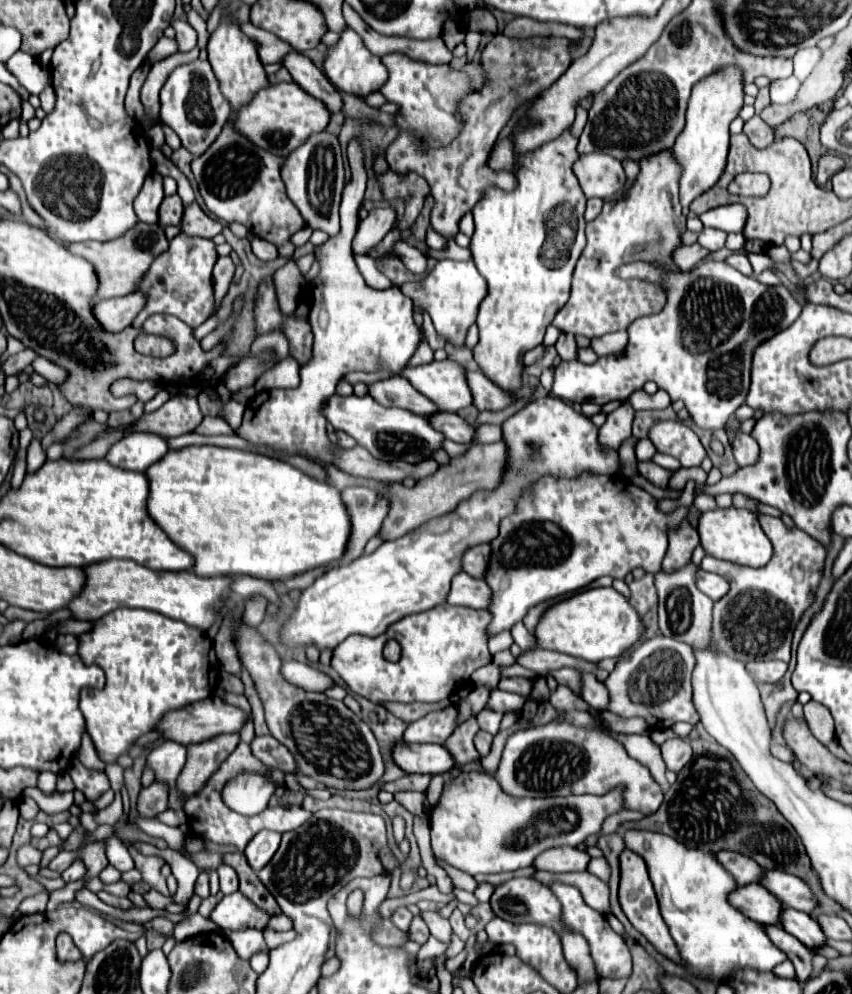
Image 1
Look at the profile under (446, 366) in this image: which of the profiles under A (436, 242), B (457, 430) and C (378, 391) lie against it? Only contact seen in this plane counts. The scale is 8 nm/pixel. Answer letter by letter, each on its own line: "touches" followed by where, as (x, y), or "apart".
A: apart
B: touches (447, 411)
C: touches (419, 391)

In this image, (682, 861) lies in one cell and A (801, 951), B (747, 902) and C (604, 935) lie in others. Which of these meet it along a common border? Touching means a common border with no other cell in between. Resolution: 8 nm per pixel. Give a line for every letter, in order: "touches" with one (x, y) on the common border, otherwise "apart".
A: touches (773, 943)
B: touches (740, 911)
C: apart

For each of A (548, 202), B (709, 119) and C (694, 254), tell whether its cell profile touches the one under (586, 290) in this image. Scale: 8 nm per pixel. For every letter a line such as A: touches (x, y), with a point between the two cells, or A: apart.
A: touches (573, 273)
B: touches (680, 175)
C: touches (672, 258)

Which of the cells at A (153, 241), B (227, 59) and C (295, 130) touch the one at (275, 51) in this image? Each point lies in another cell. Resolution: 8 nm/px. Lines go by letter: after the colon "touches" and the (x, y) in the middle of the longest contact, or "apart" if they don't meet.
A: apart
B: touches (253, 42)
C: apart

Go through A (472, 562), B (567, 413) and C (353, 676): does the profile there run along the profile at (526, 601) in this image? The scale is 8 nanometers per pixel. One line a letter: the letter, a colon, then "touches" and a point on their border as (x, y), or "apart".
A: touches (489, 561)
B: touches (541, 479)
C: touches (490, 622)

